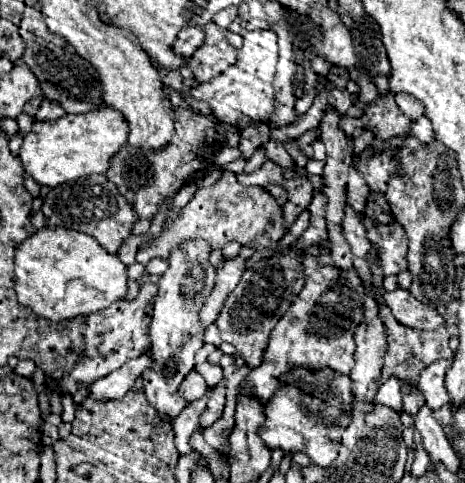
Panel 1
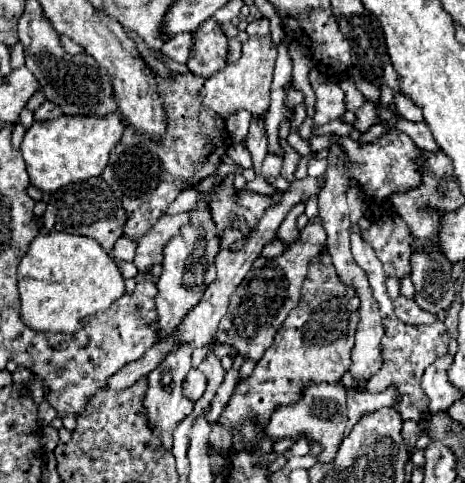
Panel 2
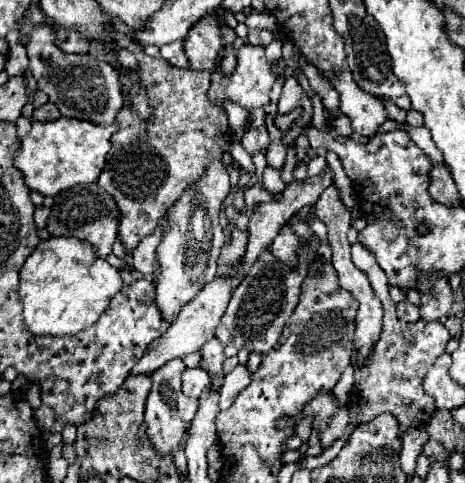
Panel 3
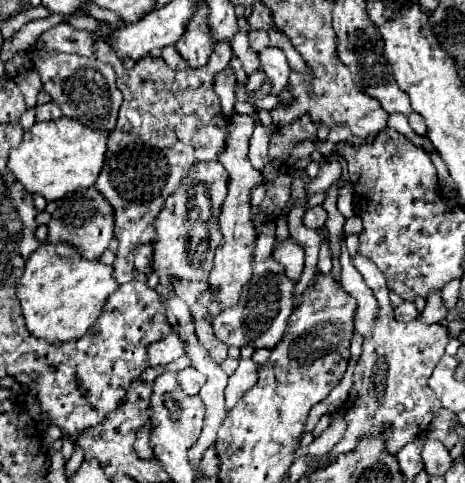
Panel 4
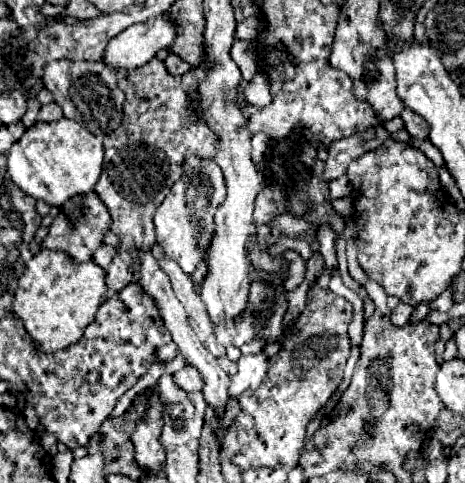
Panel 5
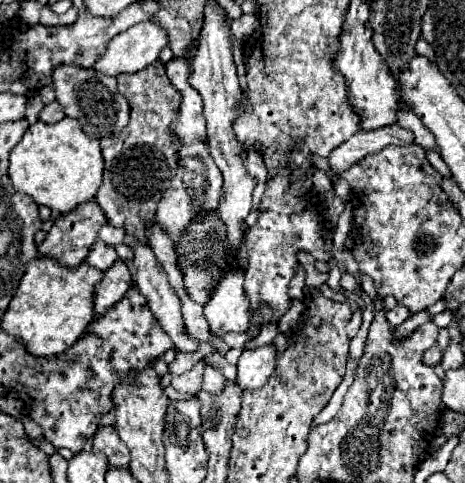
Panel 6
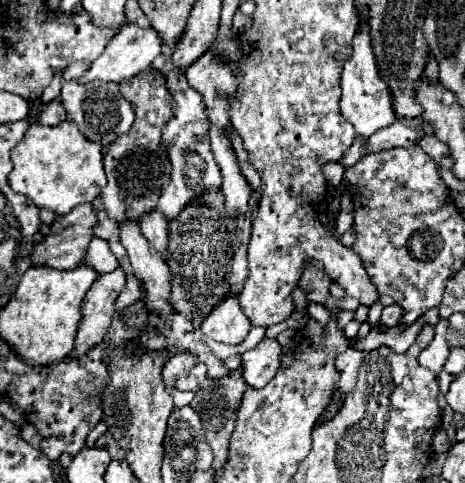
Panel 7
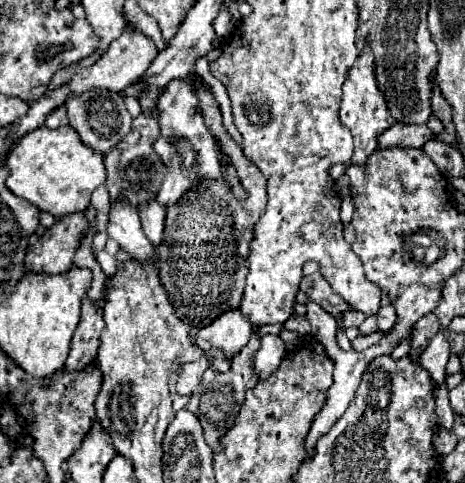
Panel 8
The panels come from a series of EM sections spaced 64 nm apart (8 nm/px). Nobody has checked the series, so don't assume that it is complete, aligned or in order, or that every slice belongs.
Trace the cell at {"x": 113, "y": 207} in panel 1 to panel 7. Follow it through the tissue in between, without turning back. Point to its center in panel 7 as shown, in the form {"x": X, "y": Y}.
{"x": 66, "y": 247}

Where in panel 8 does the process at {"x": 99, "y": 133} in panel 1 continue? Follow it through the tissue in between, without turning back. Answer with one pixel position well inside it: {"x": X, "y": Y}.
{"x": 50, "y": 168}

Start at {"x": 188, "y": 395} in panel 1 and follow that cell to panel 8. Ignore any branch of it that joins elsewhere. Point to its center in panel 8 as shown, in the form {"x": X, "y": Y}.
{"x": 193, "y": 373}

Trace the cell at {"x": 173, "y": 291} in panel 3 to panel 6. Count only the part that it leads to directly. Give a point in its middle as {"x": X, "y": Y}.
{"x": 196, "y": 191}

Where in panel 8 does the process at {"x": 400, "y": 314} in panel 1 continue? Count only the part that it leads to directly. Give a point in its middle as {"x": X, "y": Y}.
{"x": 386, "y": 318}

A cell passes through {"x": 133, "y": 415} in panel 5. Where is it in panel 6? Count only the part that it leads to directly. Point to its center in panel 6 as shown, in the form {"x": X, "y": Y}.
{"x": 106, "y": 442}

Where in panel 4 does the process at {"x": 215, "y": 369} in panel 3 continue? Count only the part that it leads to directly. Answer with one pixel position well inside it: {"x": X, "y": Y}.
{"x": 218, "y": 351}

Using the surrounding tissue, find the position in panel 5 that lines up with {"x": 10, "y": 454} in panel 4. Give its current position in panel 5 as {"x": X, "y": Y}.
{"x": 10, "y": 454}

